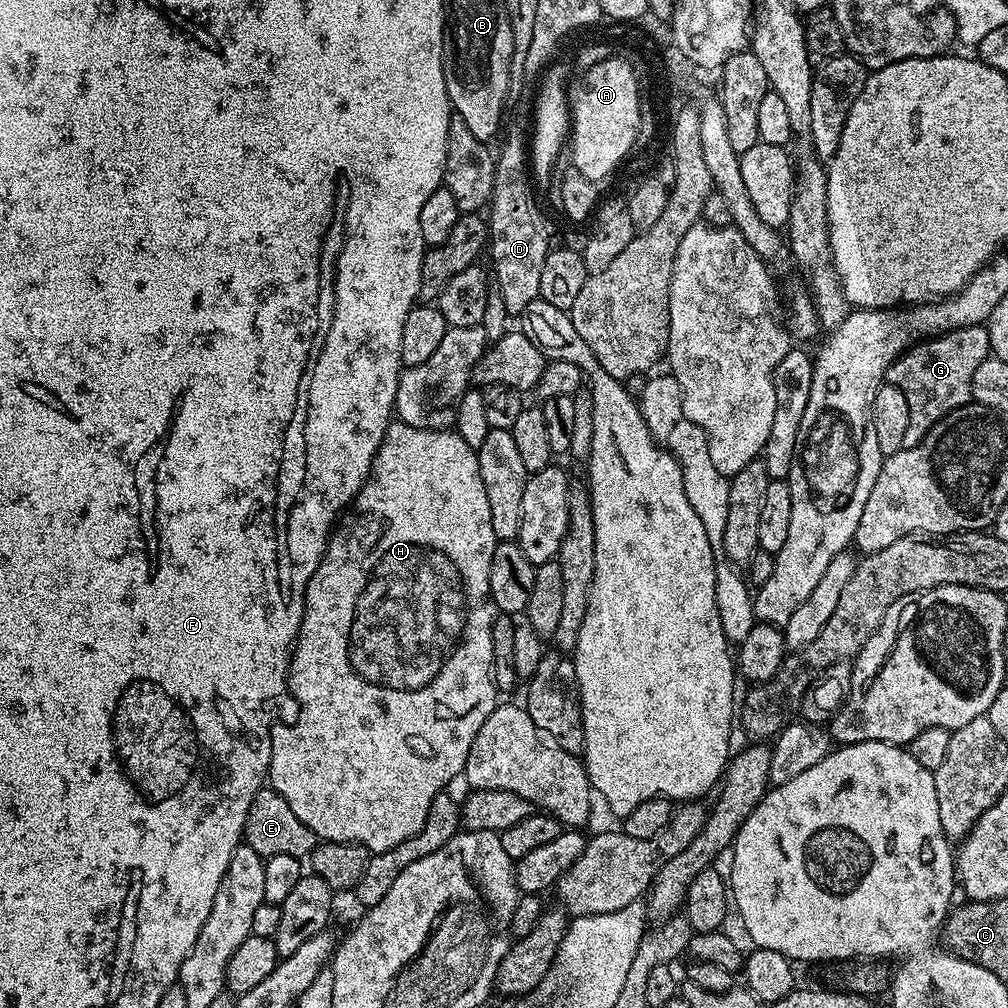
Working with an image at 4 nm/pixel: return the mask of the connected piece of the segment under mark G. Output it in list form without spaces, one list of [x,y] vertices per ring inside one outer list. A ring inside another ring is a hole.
[[[975,324],[969,328],[954,328],[951,332],[941,332],[939,336],[925,338],[906,349],[888,367],[887,383],[906,394],[910,406],[910,426],[906,426],[904,447],[909,448],[922,438],[946,414],[972,400],[972,379],[974,370],[989,359],[987,327]]]

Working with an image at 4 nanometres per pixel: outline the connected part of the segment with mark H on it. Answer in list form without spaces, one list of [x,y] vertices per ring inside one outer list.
[[[399,422],[389,424],[382,446],[372,463],[371,476],[362,486],[362,490],[354,497],[347,511],[336,521],[332,534],[328,537],[324,559],[320,561],[318,570],[314,570],[314,574],[306,586],[304,617],[300,623],[300,632],[296,636],[292,662],[288,666],[287,675],[288,692],[290,696],[293,696],[300,703],[300,713],[296,716],[296,724],[280,724],[280,722],[276,722],[272,725],[272,753],[270,754],[270,766],[268,767],[268,780],[270,781],[271,788],[278,794],[282,794],[282,798],[286,798],[290,810],[294,810],[294,814],[298,814],[300,821],[310,830],[314,830],[314,834],[321,841],[338,842],[339,844],[360,844],[368,849],[369,853],[375,854],[398,846],[398,842],[406,842],[406,838],[414,838],[414,834],[418,834],[418,830],[422,830],[422,826],[426,822],[426,814],[430,814],[430,802],[434,802],[437,794],[449,787],[448,783],[455,776],[459,777],[463,773],[466,766],[466,758],[470,754],[470,746],[474,746],[474,738],[478,734],[478,730],[482,730],[482,722],[486,722],[486,718],[490,718],[490,714],[498,706],[496,683],[492,677],[494,645],[490,643],[490,634],[498,615],[492,601],[492,595],[490,594],[490,558],[494,558],[494,550],[498,541],[494,534],[494,526],[490,526],[490,501],[486,498],[486,486],[482,486],[482,474],[480,473],[476,453],[477,449],[466,446],[466,442],[462,442],[462,438],[455,430],[446,428],[442,430],[426,430],[425,428]]]

